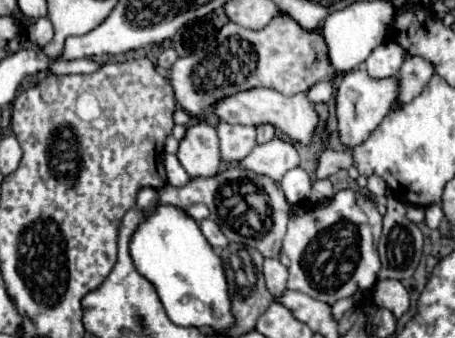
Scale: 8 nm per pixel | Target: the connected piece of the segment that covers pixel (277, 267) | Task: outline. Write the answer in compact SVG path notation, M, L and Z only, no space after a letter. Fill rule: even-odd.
M266 259L264 261L264 277L266 277L268 291L274 297L284 295L286 281L288 281L288 269L278 259Z

